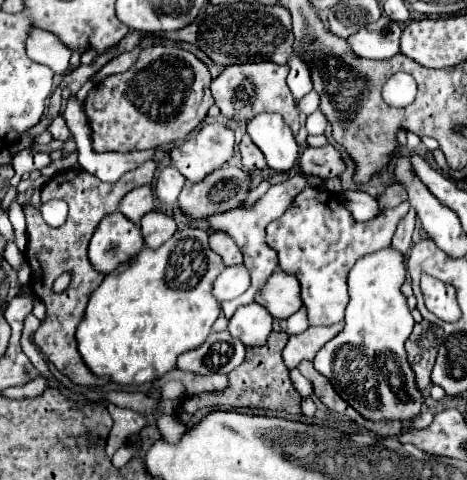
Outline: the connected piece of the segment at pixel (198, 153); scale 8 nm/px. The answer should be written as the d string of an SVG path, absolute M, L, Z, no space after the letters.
M222 123L204 125L196 135L172 147L172 165L190 181L198 183L222 167L234 153L234 133Z

